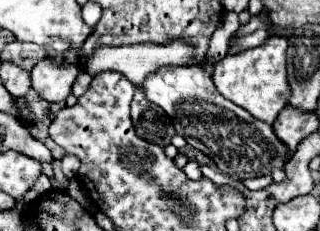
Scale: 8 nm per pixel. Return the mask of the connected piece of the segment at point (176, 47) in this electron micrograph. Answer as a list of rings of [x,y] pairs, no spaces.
[[[175,38],[171,42],[165,42],[163,46],[153,42],[145,42],[139,46],[99,46],[99,50],[91,54],[91,62],[87,62],[87,66],[79,62],[79,68],[91,76],[105,70],[115,70],[125,74],[127,80],[131,80],[135,86],[143,84],[143,78],[147,78],[147,74],[153,74],[163,66],[191,66],[191,44],[183,42],[183,38]]]

